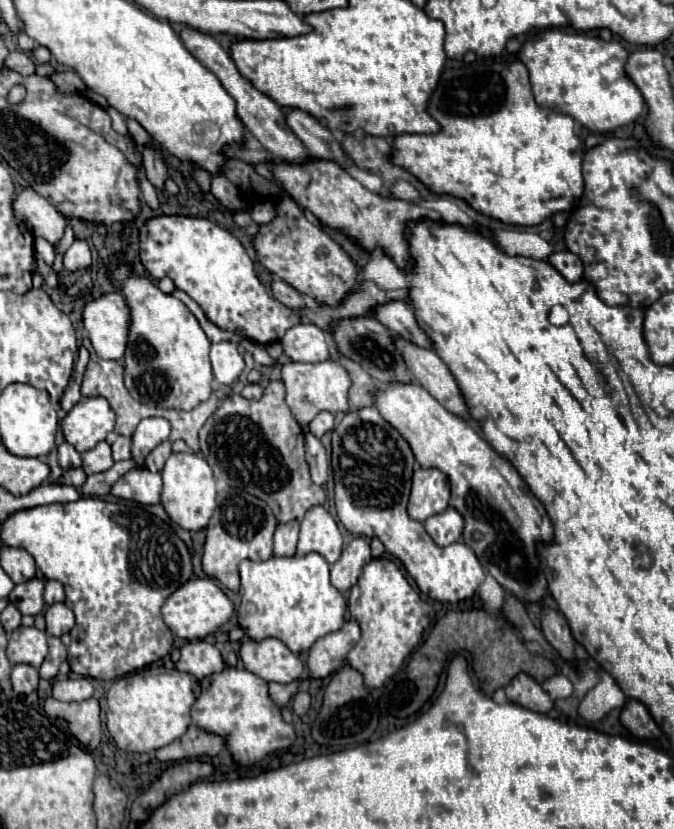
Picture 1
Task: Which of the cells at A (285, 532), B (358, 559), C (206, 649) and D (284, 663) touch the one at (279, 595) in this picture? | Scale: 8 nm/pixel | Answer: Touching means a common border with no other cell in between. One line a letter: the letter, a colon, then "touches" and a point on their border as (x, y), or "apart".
A: touches (284, 556)
B: touches (332, 584)
C: apart
D: touches (274, 638)

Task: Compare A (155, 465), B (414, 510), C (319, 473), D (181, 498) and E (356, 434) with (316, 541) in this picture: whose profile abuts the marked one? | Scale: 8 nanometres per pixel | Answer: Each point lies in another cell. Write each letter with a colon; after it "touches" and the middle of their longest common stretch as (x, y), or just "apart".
A: apart
B: apart
C: apart
D: apart
E: touches (337, 521)

